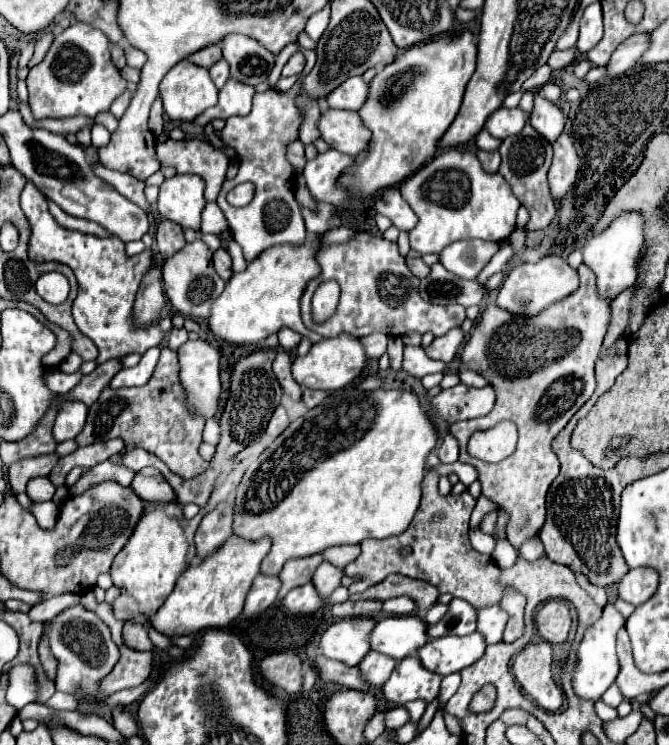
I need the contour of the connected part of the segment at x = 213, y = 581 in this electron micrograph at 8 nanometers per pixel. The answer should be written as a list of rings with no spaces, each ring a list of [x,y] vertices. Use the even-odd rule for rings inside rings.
[[[231,536],[215,554],[199,562],[197,566],[189,566],[185,574],[177,580],[175,590],[159,608],[157,614],[149,618],[151,626],[167,636],[177,634],[197,634],[209,628],[225,628],[231,620],[241,614],[245,596],[251,588],[253,578],[259,574],[261,560],[269,552],[269,538],[259,542],[249,542],[237,536]]]

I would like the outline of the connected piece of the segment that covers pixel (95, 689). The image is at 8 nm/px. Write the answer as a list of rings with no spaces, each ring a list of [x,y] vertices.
[[[81,604],[61,610],[55,618],[47,620],[43,626],[45,626],[43,632],[49,638],[49,650],[57,660],[55,674],[57,690],[105,706],[107,696],[103,696],[101,692],[101,678],[105,678],[105,674],[109,674],[119,660],[119,648],[111,640],[109,626],[95,612],[83,608]]]

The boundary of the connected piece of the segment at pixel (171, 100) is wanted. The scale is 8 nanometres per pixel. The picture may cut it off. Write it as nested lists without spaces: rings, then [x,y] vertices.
[[[181,60],[165,74],[159,94],[163,100],[163,110],[175,122],[191,122],[217,102],[217,88],[209,76],[209,70],[203,66],[193,66],[189,60]]]

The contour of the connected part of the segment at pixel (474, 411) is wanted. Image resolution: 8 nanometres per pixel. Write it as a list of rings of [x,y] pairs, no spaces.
[[[457,384],[449,390],[441,390],[435,398],[431,398],[431,408],[447,424],[487,416],[493,404],[495,392],[489,390],[489,386],[467,388],[465,384]]]

